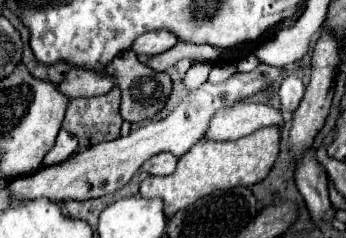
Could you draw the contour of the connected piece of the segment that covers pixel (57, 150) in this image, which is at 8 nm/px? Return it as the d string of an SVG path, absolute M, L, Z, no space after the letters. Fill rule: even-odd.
M60 130L54 148L44 156L42 164L44 164L44 166L52 166L52 164L60 164L60 162L68 160L68 158L76 152L76 146L78 146L78 140L76 140L72 134Z

